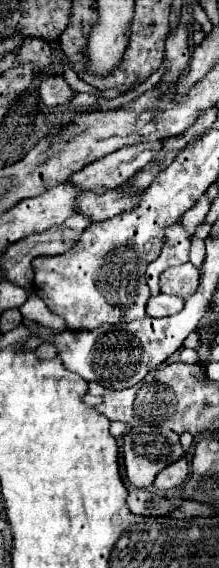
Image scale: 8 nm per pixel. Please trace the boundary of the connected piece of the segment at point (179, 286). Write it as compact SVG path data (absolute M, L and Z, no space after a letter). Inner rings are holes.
M191 262L167 268L161 274L161 292L189 298L193 294L193 288L197 288L197 276L199 268L195 268Z

